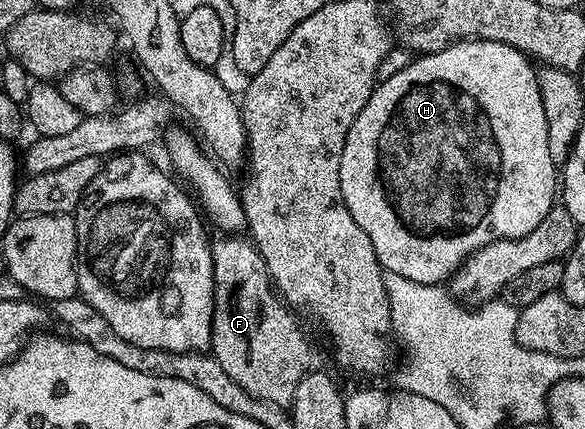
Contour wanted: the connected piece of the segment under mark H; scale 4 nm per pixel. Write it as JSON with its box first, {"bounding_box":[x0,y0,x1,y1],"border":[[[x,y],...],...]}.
{"bounding_box":[340,38,558,286],"border":[[[470,38],[452,42],[433,54],[413,57],[409,66],[390,76],[390,80],[380,82],[372,91],[370,100],[362,112],[358,112],[346,136],[346,144],[342,148],[340,183],[350,216],[354,216],[358,228],[370,236],[370,244],[374,244],[374,252],[387,273],[406,276],[406,280],[427,286],[444,284],[470,255],[478,252],[478,248],[494,240],[521,238],[542,224],[546,212],[552,210],[558,198],[558,168],[554,160],[550,160],[550,144],[546,144],[546,112],[542,112],[542,92],[538,88],[537,73],[533,59],[518,48],[486,38]]]}

